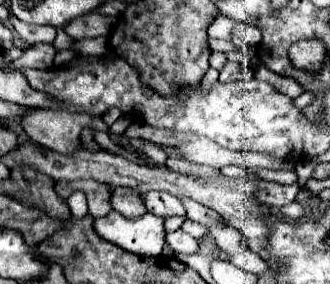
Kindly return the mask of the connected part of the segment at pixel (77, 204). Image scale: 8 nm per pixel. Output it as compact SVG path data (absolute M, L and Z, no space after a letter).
M81 191L74 192L67 199L67 204L74 220L83 218L88 212L86 197Z

